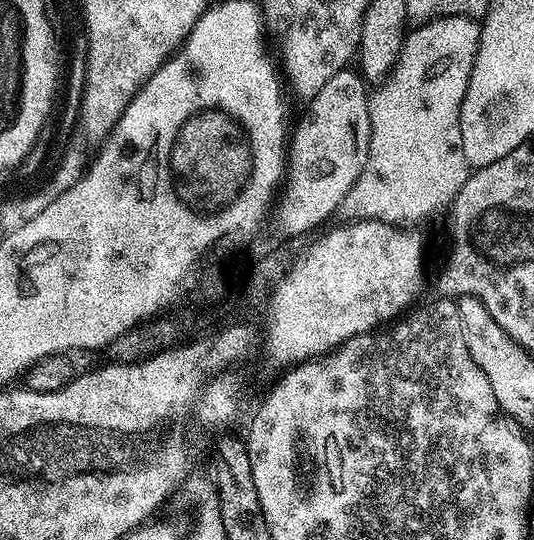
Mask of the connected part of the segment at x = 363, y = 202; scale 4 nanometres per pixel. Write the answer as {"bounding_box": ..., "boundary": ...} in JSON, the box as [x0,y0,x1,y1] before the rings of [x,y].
{"bounding_box":[338,16,480,226],"boundary":[[[446,16],[440,20],[431,20],[428,24],[418,25],[414,29],[415,33],[408,35],[403,41],[403,48],[399,52],[399,57],[395,62],[395,67],[391,69],[389,75],[378,85],[379,88],[374,93],[370,93],[367,110],[369,112],[369,122],[371,123],[371,141],[367,147],[367,161],[363,163],[359,177],[347,194],[343,201],[339,204],[338,215],[343,215],[342,219],[347,222],[356,220],[380,220],[386,224],[398,224],[400,226],[411,226],[415,220],[423,220],[430,212],[435,212],[439,207],[450,205],[457,193],[461,190],[461,186],[467,180],[469,175],[469,165],[467,159],[463,157],[463,147],[461,146],[461,122],[459,115],[461,114],[461,102],[465,98],[465,90],[469,86],[469,78],[473,70],[473,62],[475,55],[479,49],[479,29],[480,25],[469,19],[467,16]]]}

